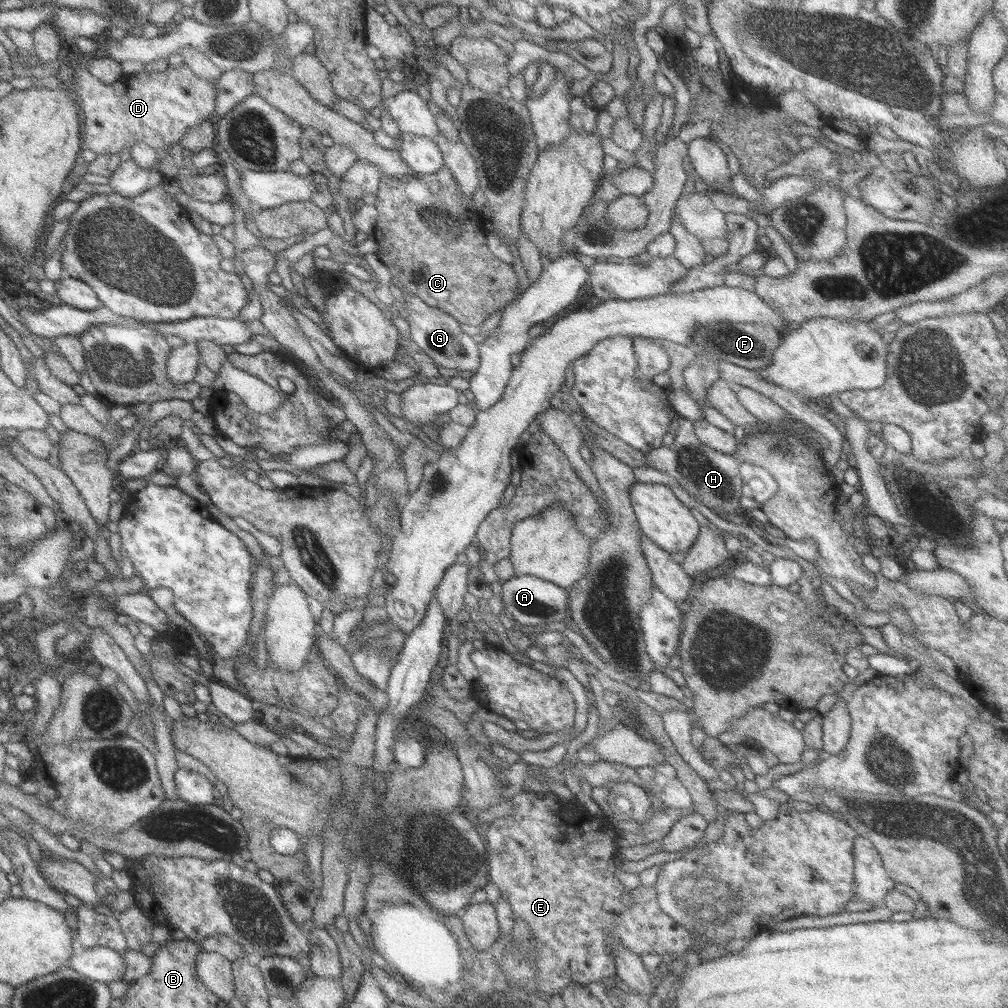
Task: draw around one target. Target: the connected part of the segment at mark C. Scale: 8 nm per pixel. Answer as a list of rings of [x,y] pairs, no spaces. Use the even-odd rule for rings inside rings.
[[[442,166],[437,172],[426,175],[404,176],[404,178],[388,178],[387,176],[381,176],[373,206],[377,211],[372,232],[373,240],[375,244],[377,244],[375,253],[378,256],[378,260],[389,270],[390,283],[398,288],[403,295],[409,296],[409,294],[413,294],[413,296],[417,296],[417,298],[424,304],[427,304],[427,306],[437,308],[437,310],[445,312],[447,316],[451,316],[459,325],[465,324],[475,327],[480,326],[484,320],[496,310],[500,310],[507,306],[507,304],[519,294],[519,283],[512,270],[511,264],[504,263],[500,259],[497,259],[485,246],[484,235],[487,229],[486,221],[483,219],[482,215],[475,210],[475,207],[473,207],[471,196],[463,194],[460,187],[456,185],[447,167]]]

